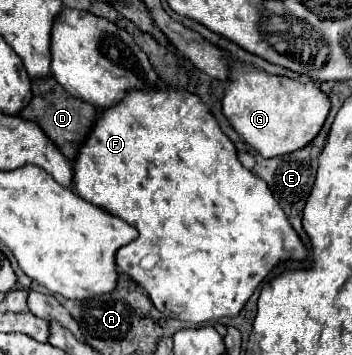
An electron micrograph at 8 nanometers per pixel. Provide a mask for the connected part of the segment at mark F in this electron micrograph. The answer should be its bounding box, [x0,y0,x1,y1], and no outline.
[73,89,307,325]

